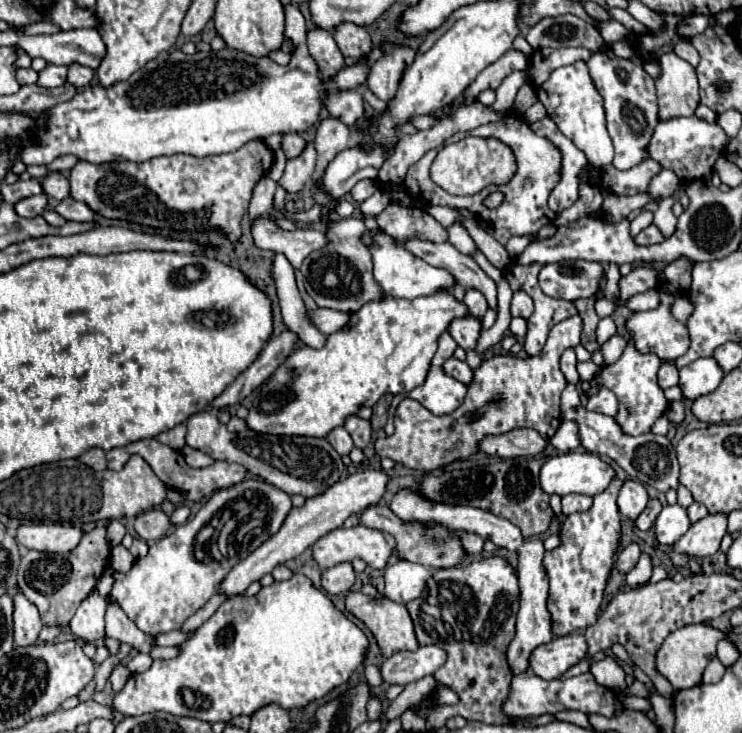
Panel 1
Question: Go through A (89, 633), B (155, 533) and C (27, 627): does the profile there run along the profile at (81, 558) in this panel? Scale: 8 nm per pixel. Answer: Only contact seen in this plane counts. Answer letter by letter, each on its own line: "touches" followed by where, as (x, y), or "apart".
A: touches (78, 606)
B: apart
C: touches (34, 605)

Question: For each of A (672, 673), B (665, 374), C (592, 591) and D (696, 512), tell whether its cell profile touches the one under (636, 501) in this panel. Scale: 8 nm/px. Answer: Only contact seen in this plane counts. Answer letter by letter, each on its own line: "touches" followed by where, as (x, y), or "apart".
A: apart
B: apart
C: touches (616, 501)
D: apart

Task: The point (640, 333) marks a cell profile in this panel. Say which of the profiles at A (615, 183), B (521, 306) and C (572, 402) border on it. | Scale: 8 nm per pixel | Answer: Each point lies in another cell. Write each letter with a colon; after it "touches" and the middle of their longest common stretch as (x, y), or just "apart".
A: apart
B: apart
C: apart

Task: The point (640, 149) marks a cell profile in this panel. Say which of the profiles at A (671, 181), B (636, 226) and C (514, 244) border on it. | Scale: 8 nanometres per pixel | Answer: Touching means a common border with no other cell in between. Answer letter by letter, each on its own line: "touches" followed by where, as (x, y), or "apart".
A: apart
B: apart
C: apart

